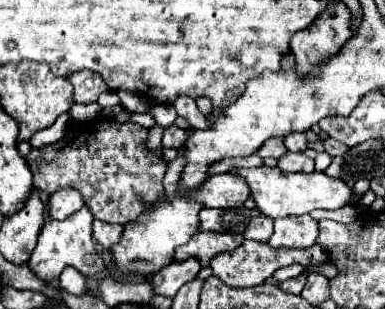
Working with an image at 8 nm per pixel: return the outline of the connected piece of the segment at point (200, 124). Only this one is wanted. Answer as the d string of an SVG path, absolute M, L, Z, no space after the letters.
M179 96L175 102L173 102L175 110L179 116L183 116L193 128L207 128L207 118L199 112L197 104L193 98L189 96Z

